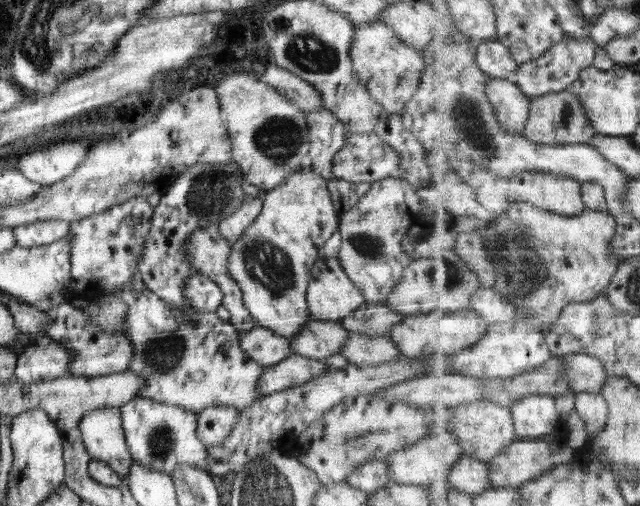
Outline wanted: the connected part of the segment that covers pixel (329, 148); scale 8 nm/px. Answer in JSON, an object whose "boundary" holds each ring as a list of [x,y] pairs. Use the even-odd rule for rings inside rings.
{"boundary":[[[325,108],[304,112],[307,113],[311,141],[307,168],[327,182],[331,181],[336,178],[333,159],[346,143],[347,126]]]}

